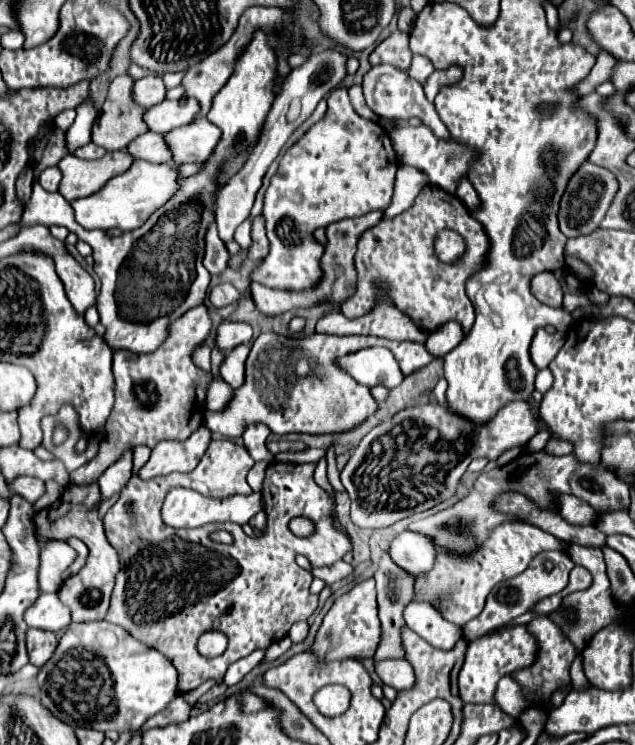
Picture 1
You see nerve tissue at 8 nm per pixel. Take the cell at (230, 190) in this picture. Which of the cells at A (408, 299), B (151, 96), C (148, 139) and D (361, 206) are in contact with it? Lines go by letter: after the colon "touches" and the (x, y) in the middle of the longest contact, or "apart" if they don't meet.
A: apart
B: apart
C: apart
D: touches (333, 89)

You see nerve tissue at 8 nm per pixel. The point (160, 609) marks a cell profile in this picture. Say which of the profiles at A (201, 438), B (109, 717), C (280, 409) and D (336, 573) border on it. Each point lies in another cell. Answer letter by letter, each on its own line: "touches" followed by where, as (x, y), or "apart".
A: touches (178, 472)
B: touches (150, 647)
C: touches (228, 438)
D: touches (327, 565)

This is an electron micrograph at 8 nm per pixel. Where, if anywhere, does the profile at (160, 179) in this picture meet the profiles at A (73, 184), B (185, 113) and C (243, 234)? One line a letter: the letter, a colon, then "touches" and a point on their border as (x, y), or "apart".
A: touches (105, 183)
B: apart
C: apart

